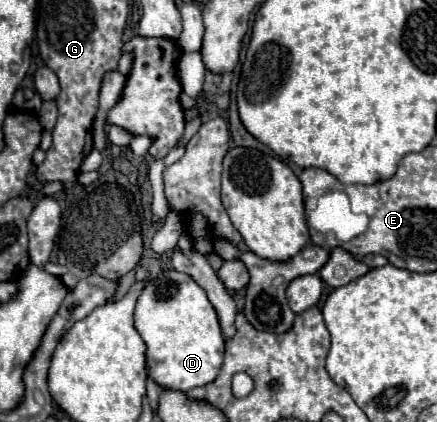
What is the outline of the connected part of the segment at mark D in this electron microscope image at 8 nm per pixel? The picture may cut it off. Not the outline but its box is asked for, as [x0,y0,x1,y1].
[134,269,224,391]

